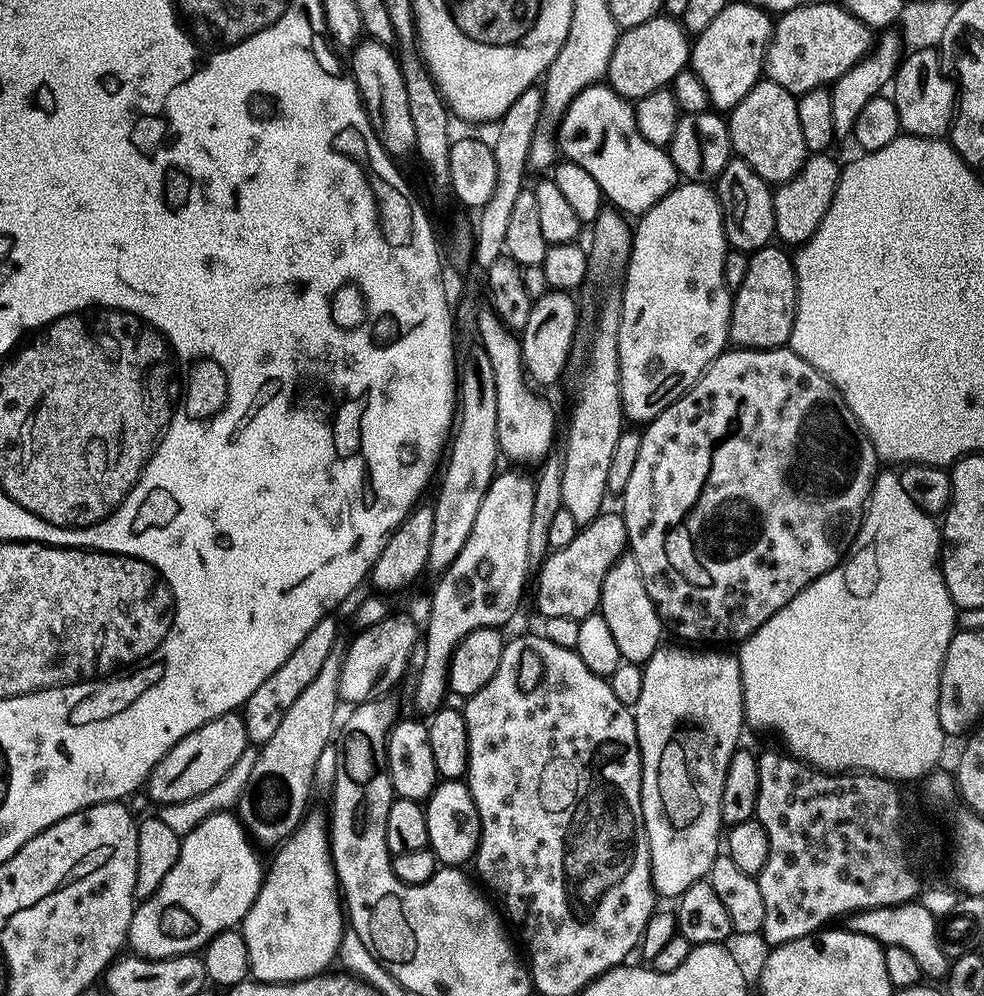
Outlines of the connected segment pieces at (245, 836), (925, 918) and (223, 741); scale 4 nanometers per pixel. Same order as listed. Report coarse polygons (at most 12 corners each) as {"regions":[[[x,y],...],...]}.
{"regions":[[[235,815],[183,837],[131,951],[169,960],[239,929],[266,864]],[[913,902],[851,917],[851,931],[947,977],[936,916]],[[243,715],[182,738],[147,782],[156,806],[202,798],[250,741]]]}

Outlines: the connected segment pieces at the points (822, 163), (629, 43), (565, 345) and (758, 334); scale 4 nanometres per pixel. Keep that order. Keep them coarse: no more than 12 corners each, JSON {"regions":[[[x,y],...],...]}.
{"regions":[[[812,154],[775,189],[776,235],[803,246],[838,194],[841,165]],[[661,14],[621,35],[607,83],[629,102],[686,72],[693,41]],[[545,291],[522,330],[529,381],[564,376],[576,331],[577,297]],[[780,246],[751,253],[734,292],[729,341],[792,343],[800,291]]]}

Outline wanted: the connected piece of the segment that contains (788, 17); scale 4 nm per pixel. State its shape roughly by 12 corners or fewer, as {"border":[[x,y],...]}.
{"border":[[843,3],[777,19],[764,76],[799,98],[873,48]]}

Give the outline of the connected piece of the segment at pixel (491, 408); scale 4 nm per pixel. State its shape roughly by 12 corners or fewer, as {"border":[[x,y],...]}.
{"border":[[476,344],[434,500],[427,569],[443,576],[498,474],[497,374]]}

